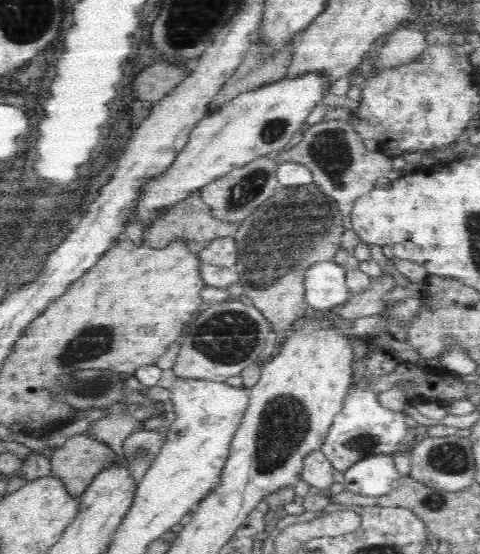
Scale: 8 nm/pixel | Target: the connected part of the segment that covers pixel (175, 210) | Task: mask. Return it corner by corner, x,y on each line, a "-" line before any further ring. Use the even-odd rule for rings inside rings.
194,190
186,199
172,204
170,207
162,208
149,223
149,227
145,229
142,237
146,245
156,247
156,249
164,249
171,241
180,239
186,242
192,254
198,255
208,247
210,241
220,237
234,237
239,227
239,222
230,222
212,216
212,210
202,200
200,190

